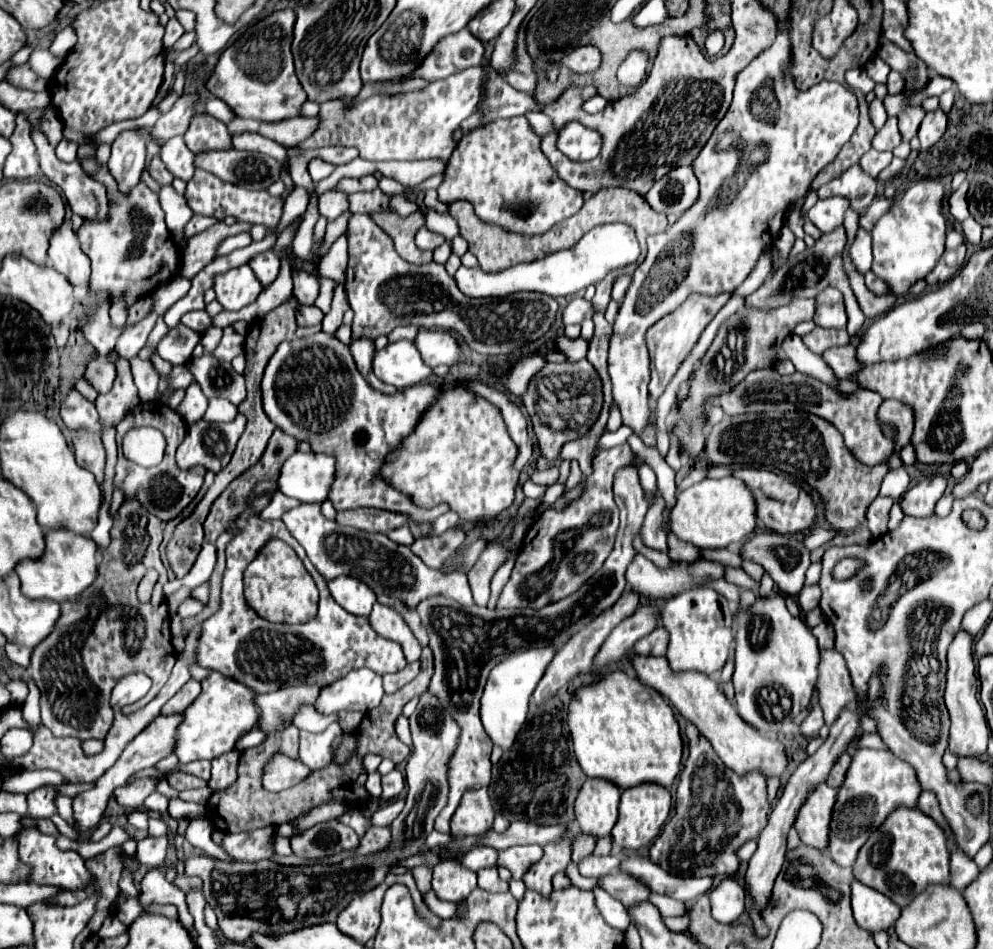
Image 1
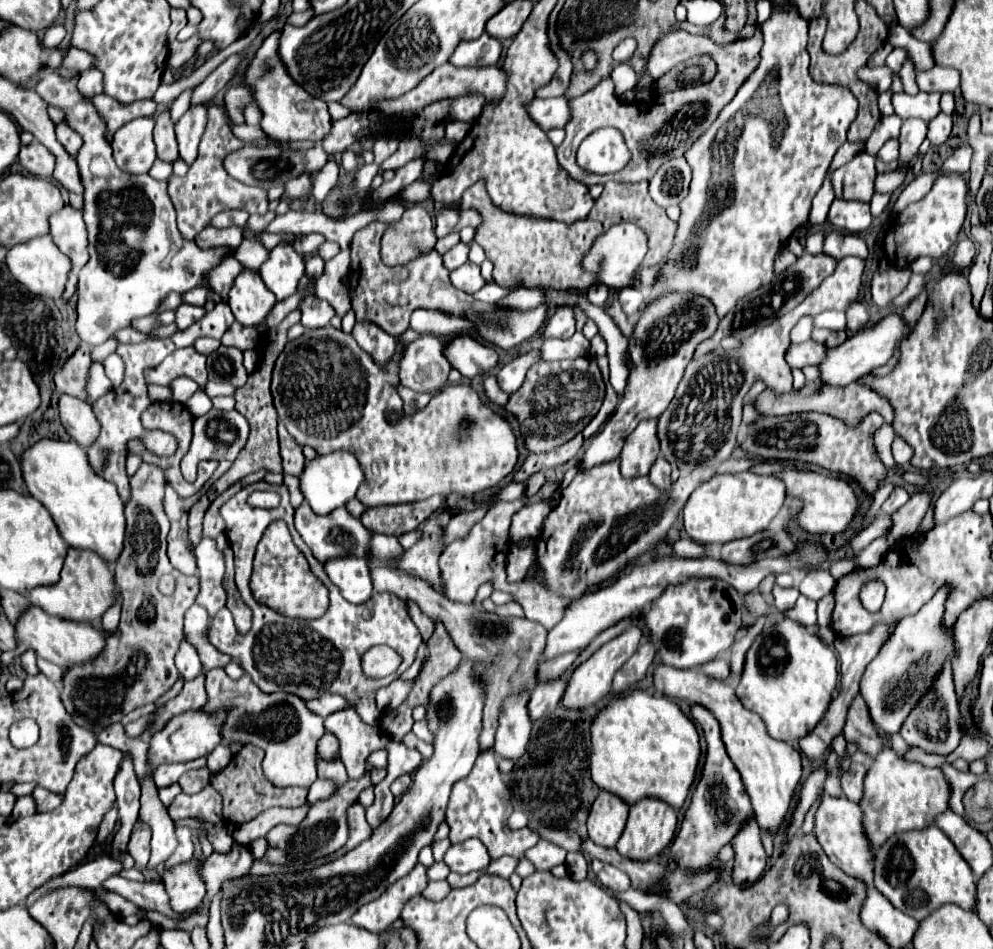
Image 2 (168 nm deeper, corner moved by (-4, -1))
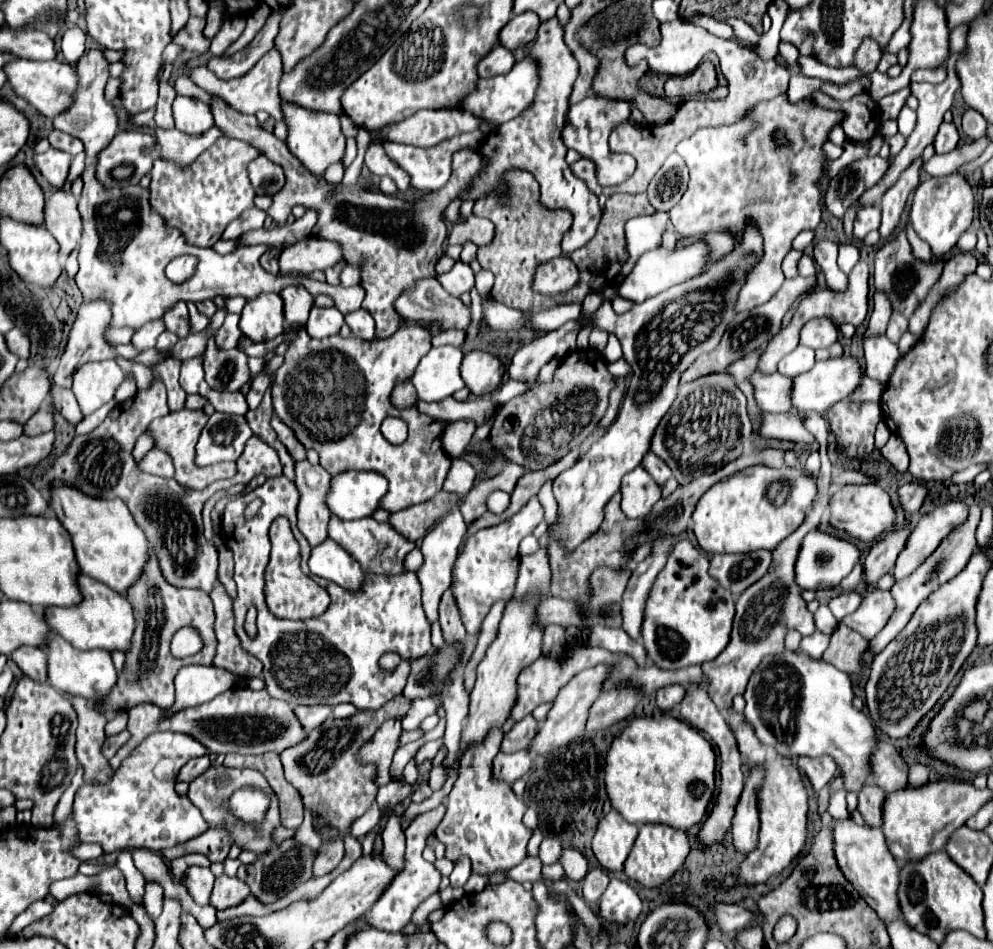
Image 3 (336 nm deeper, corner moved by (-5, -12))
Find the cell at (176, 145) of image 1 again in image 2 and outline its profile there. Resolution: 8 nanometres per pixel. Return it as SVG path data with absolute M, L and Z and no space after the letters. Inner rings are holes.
M191 104L189 110L177 120L175 132L179 142L179 156L191 164L197 158L197 146L207 124L207 104Z

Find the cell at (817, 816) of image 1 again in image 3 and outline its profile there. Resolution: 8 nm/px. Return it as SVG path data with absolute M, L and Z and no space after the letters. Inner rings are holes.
M830 815L822 817L822 823L832 829L834 839L834 855L840 871L844 871L844 877L860 891L860 897L880 915L882 921L894 921L902 919L898 901L896 901L896 889L898 889L898 865L892 857L892 853L886 847L884 833L880 827L868 827L868 825L856 825L850 817L848 819L832 819Z

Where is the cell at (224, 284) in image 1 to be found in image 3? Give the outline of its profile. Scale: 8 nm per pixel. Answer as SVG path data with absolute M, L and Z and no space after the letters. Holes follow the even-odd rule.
M260 293L256 299L246 301L238 327L252 341L266 341L266 339L278 337L284 331L284 311L282 311L280 295L278 293Z

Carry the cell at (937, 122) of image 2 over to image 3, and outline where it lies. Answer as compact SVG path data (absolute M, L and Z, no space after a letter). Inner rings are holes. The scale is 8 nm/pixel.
M942 123L936 133L936 139L934 139L936 153L948 153L956 147L956 143L958 143L958 131L956 131L954 123Z

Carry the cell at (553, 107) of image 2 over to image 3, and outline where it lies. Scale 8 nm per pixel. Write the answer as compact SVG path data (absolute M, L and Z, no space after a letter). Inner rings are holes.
M586 97L584 101L572 105L572 109L568 111L568 123L564 125L564 143L566 147L578 151L584 159L590 159L596 165L596 179L602 187L606 185L620 185L622 181L626 181L634 169L636 169L636 161L632 155L628 153L612 153L608 149L608 135L610 129L628 119L630 111L634 109L634 105L630 101L622 101L622 99L606 99L606 97Z

